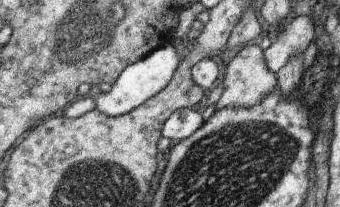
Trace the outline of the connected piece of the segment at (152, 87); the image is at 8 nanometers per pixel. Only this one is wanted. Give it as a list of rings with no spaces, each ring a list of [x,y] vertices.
[[[164,43],[159,48],[147,53],[143,58],[125,67],[110,86],[108,93],[105,95],[100,93],[96,97],[93,110],[98,110],[107,116],[119,116],[128,113],[168,85],[179,61],[178,55],[170,43]]]

